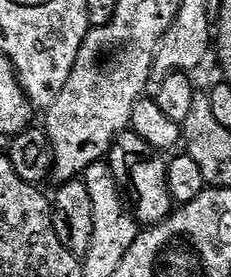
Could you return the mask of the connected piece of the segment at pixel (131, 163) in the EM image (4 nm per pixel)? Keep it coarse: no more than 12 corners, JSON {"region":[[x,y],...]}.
{"region":[[133,132],[109,164],[140,226],[173,212],[167,161]]}

